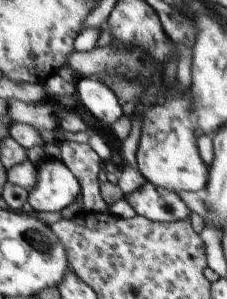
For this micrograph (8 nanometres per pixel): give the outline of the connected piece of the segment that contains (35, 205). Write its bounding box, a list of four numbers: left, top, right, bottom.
[26,151,80,213]

